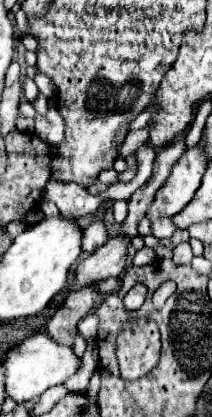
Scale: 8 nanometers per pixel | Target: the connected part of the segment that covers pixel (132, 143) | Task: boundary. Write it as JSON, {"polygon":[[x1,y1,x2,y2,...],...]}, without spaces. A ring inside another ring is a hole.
{"polygon":[[140,129,140,131,130,131,124,139,124,143,118,147,118,157,126,157,124,151,136,151,142,143,144,143,144,131,148,129]]}

